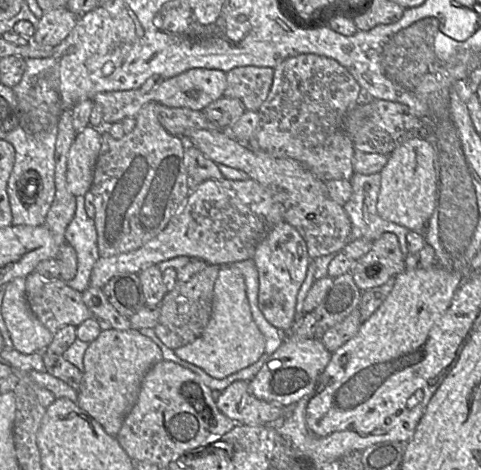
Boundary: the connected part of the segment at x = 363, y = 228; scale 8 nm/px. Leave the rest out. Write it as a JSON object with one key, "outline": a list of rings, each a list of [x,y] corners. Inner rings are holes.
{"outline":[[[354,172],[349,181],[352,195],[343,207],[352,223],[351,240],[366,238],[374,241],[385,233],[393,233],[398,237],[400,251],[405,258],[409,254],[406,239],[409,229],[383,220],[377,213],[380,174],[364,175]]]}

